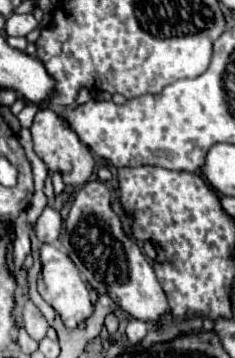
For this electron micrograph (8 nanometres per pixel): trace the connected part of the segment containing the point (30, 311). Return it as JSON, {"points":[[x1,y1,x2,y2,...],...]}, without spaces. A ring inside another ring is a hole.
{"points":[[28,300,28,302,24,304,24,314,22,314,22,318,24,318,24,328,26,328,26,332,28,332,36,342,40,342,40,340,46,336,48,322,46,322,46,318,40,314,40,310,34,306,32,300]]}

